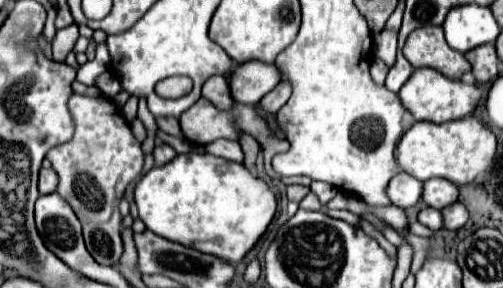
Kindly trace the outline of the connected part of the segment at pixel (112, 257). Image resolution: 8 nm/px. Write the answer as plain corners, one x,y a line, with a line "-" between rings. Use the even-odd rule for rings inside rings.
71,94
69,98
69,112
75,124
75,134
69,142
59,144
47,152
47,160
53,164
53,170
57,170
59,186
57,194
73,208
79,222
83,224
83,238
89,254
95,258
95,262
103,266
119,266
119,258
123,254
123,240
121,240
121,216
119,216
119,202
125,194
125,188
137,180
143,172
143,150
141,142
133,136
129,122
121,116
121,110
117,104
107,96
81,96

